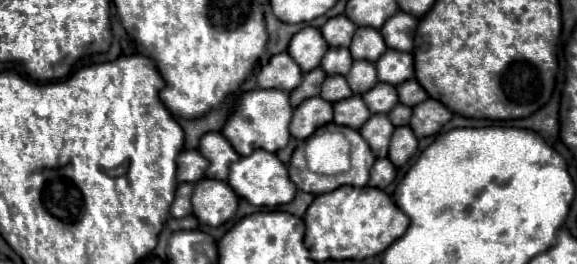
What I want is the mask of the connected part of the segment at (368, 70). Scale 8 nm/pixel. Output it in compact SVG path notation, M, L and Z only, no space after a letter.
M356 60L346 76L350 88L356 92L356 94L364 94L366 90L370 90L376 82L378 82L378 76L376 76L376 68L374 64L370 64L368 60Z

